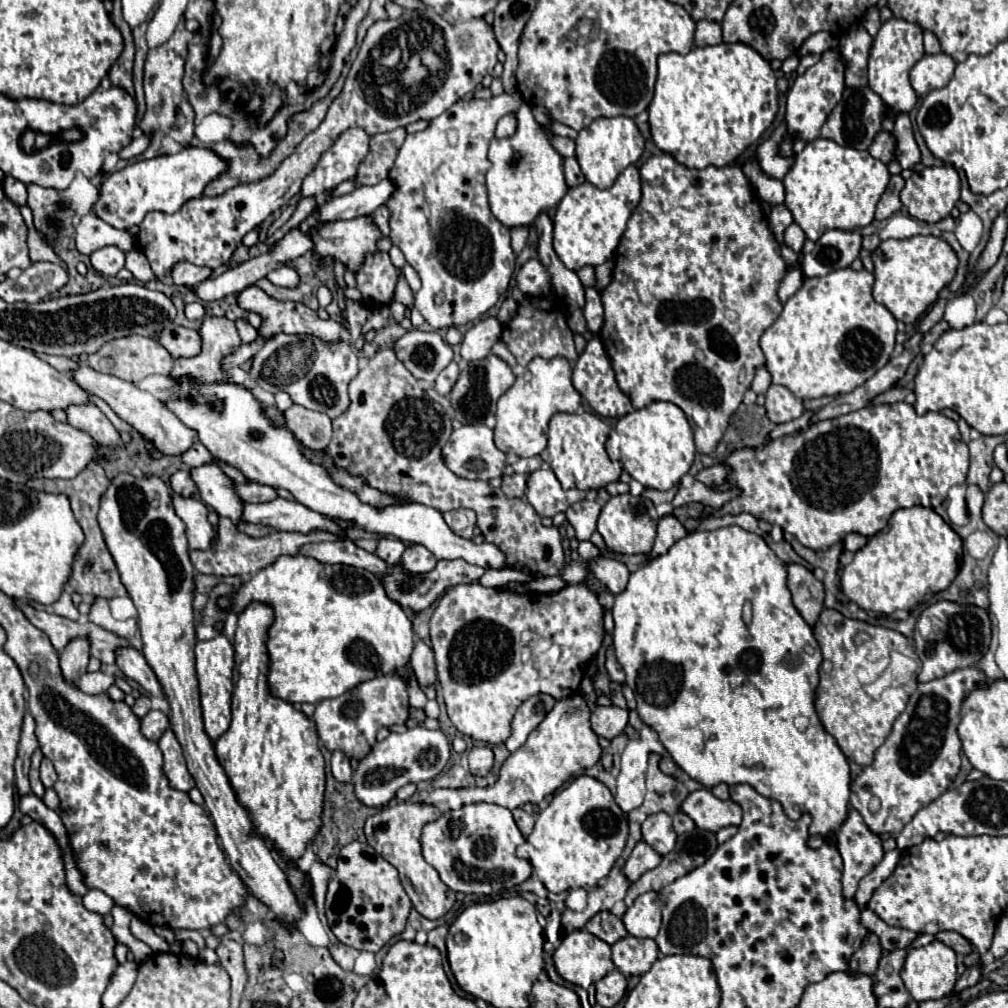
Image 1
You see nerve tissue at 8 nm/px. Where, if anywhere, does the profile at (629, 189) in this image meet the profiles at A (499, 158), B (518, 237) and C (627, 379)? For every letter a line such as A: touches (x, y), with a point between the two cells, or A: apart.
A: touches (560, 200)
B: apart
C: touches (632, 211)

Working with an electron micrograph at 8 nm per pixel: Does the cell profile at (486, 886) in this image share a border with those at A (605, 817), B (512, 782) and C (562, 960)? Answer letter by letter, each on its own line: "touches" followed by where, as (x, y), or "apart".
A: touches (522, 857)
B: touches (479, 802)
C: apart

